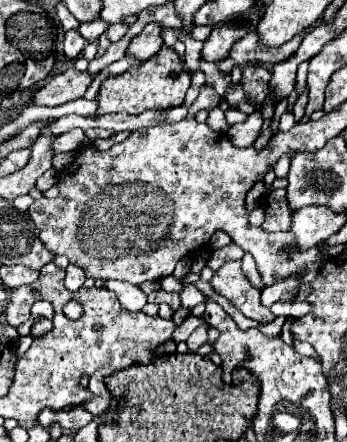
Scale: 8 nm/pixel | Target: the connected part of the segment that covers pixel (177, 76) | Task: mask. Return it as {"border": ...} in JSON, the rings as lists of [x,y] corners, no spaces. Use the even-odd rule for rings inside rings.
{"border":[[[164,44],[156,56],[140,62],[138,66],[128,68],[118,76],[108,76],[98,92],[98,114],[108,112],[128,112],[140,114],[144,110],[160,110],[170,106],[180,106],[184,102],[184,94],[190,86],[190,74],[184,70],[184,60],[176,56],[176,52]]]}

